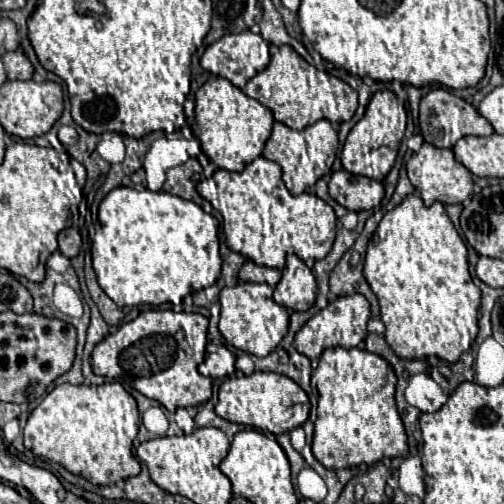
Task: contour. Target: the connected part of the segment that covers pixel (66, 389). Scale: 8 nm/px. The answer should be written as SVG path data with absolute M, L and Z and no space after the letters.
M64 383L54 387L44 397L44 401L30 413L28 423L24 427L24 445L34 455L60 463L70 473L88 479L92 485L108 487L114 485L116 481L124 481L140 473L140 463L132 455L132 443L136 439L138 425L140 425L140 413L136 407L136 399L120 383L104 383L100 387Z

